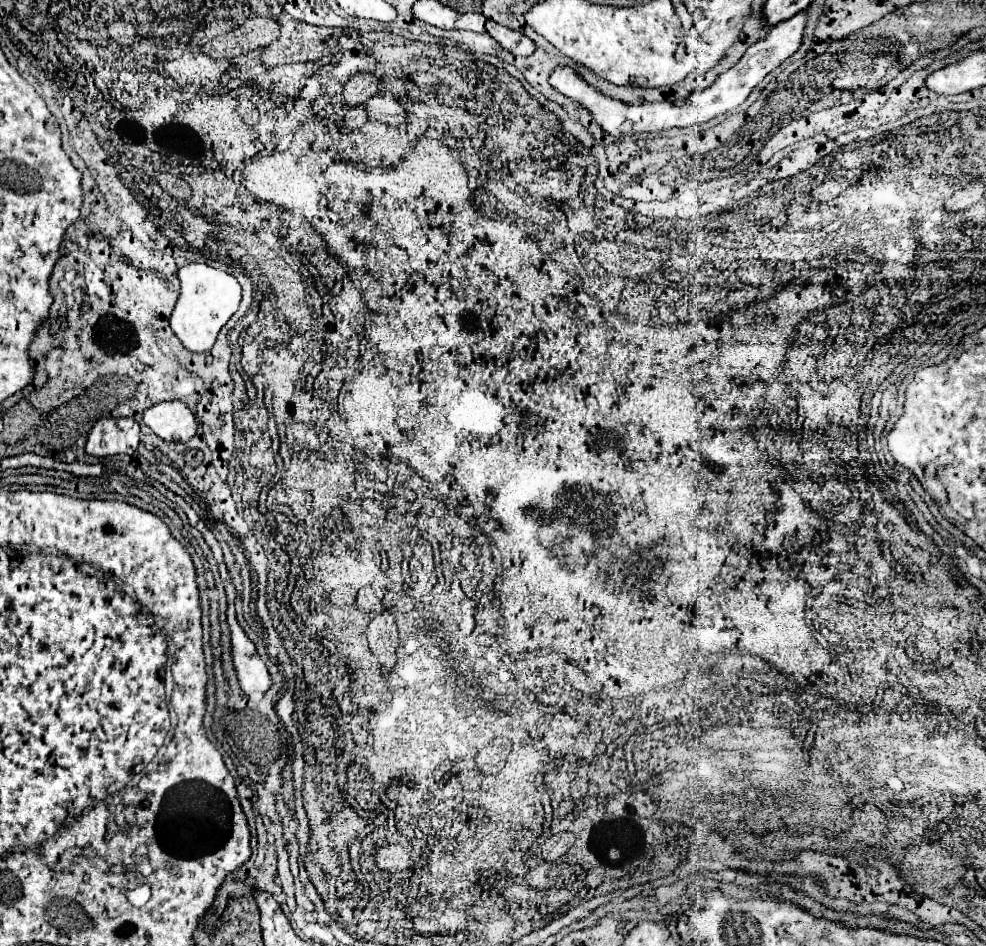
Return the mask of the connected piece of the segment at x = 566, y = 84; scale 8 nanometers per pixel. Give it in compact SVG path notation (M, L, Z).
M800 11L794 17L780 21L776 27L770 29L770 33L754 43L744 57L726 73L722 73L708 89L700 89L694 91L690 97L682 99L682 101L674 101L674 103L640 103L640 105L626 105L618 99L612 99L604 93L600 93L594 85L590 85L588 81L584 81L572 67L558 67L552 75L550 75L550 85L554 89L558 89L562 95L580 101L582 107L586 107L592 117L602 125L602 129L606 133L612 135L632 135L632 133L648 133L648 131L662 131L662 129L670 129L670 127L688 127L688 125L702 125L706 121L710 121L712 117L718 117L730 109L740 107L746 97L750 95L750 91L772 71L776 69L784 59L792 57L800 45L802 45L802 33L806 27L806 19L808 13Z

